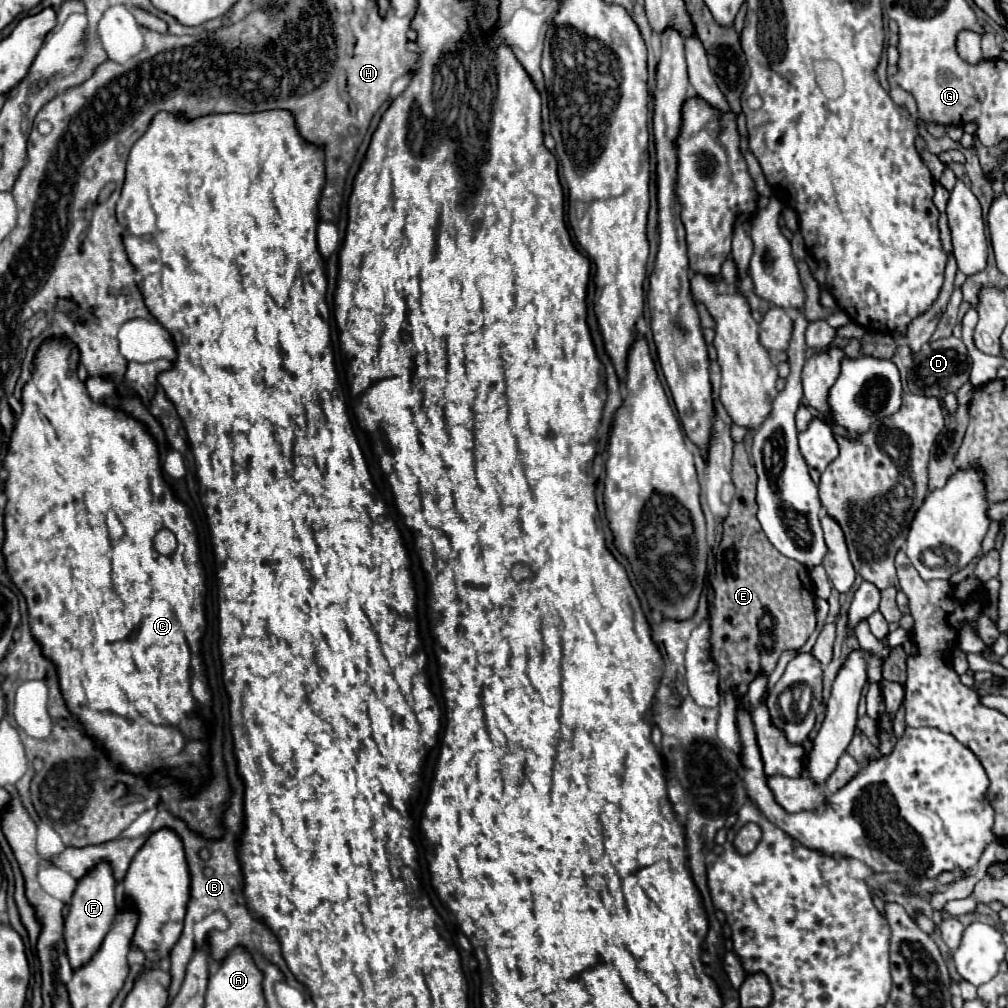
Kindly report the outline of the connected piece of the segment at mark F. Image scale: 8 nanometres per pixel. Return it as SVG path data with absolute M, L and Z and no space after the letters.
M106 860L98 862L94 868L90 868L84 874L84 878L78 880L78 886L72 894L72 900L68 904L68 914L64 920L66 954L68 954L72 968L80 968L82 964L86 964L92 958L92 954L100 948L104 936L108 934L108 930L114 922L114 914L118 910L114 888L116 888L116 878L114 878L110 862L106 862Z

